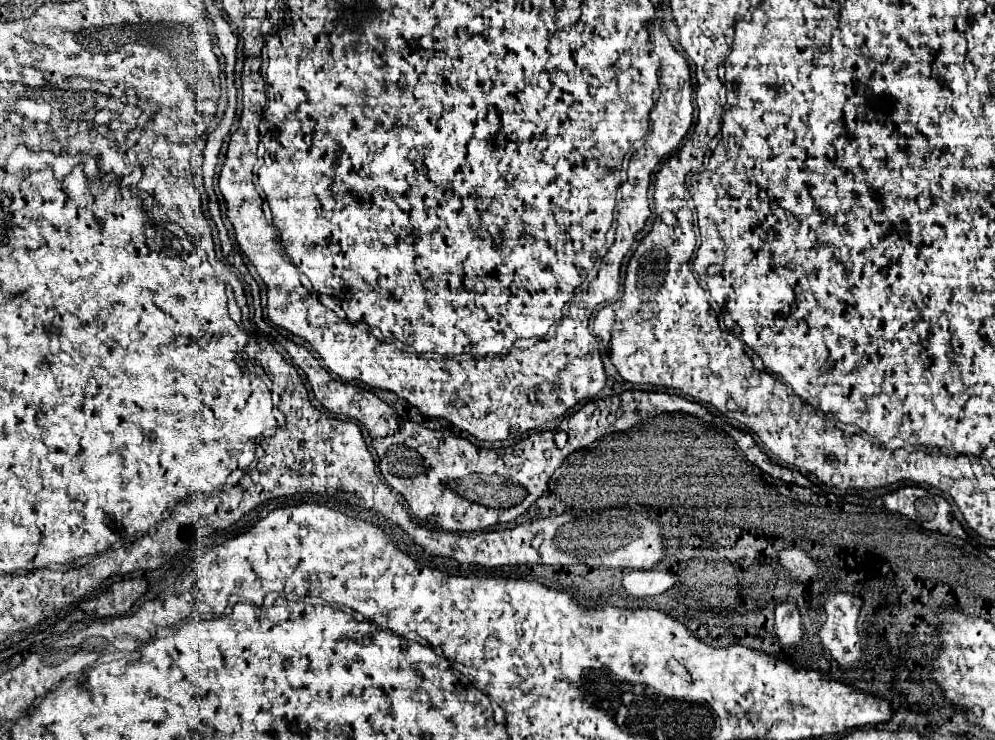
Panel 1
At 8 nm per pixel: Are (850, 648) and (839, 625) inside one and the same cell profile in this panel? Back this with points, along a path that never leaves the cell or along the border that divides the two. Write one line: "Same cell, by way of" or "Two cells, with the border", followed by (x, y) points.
Same cell, by way of (844, 637)

